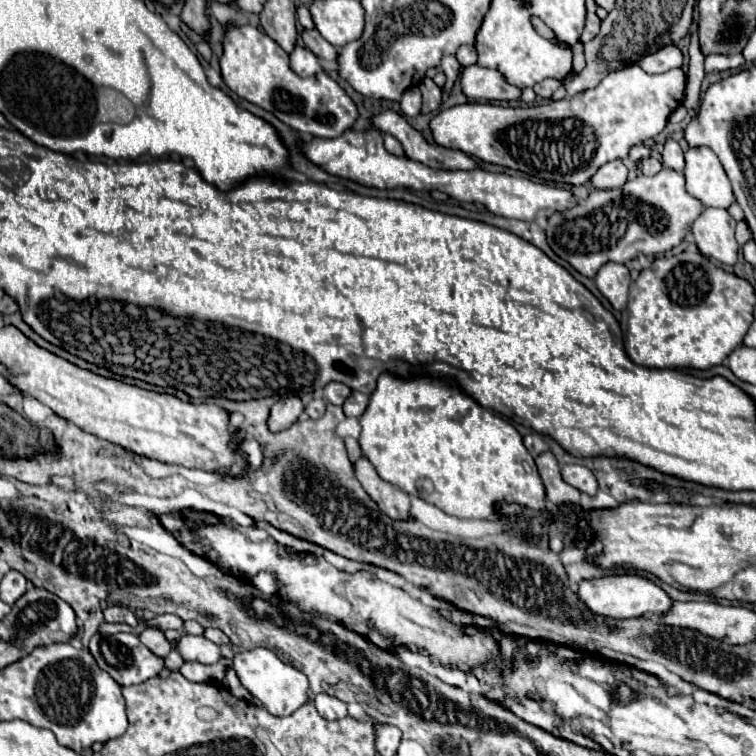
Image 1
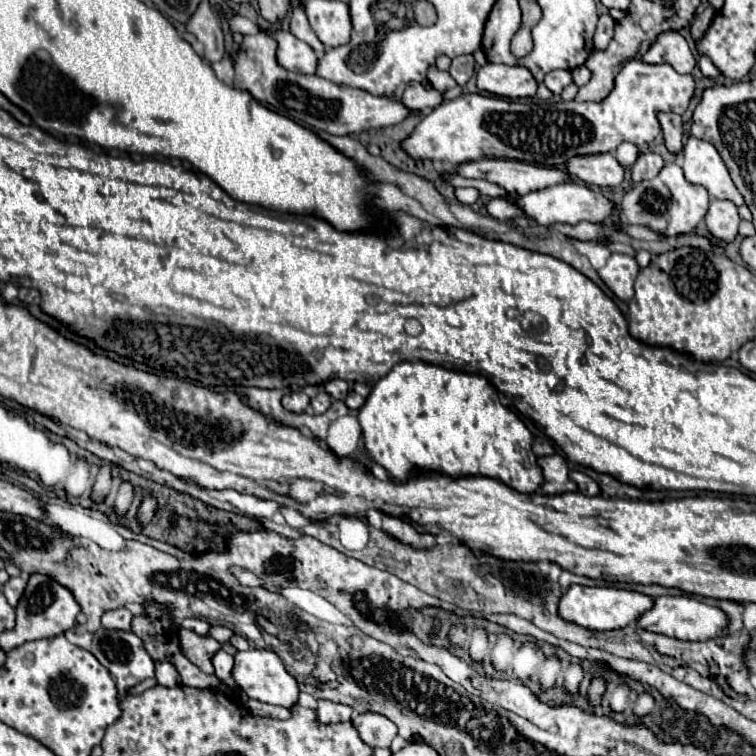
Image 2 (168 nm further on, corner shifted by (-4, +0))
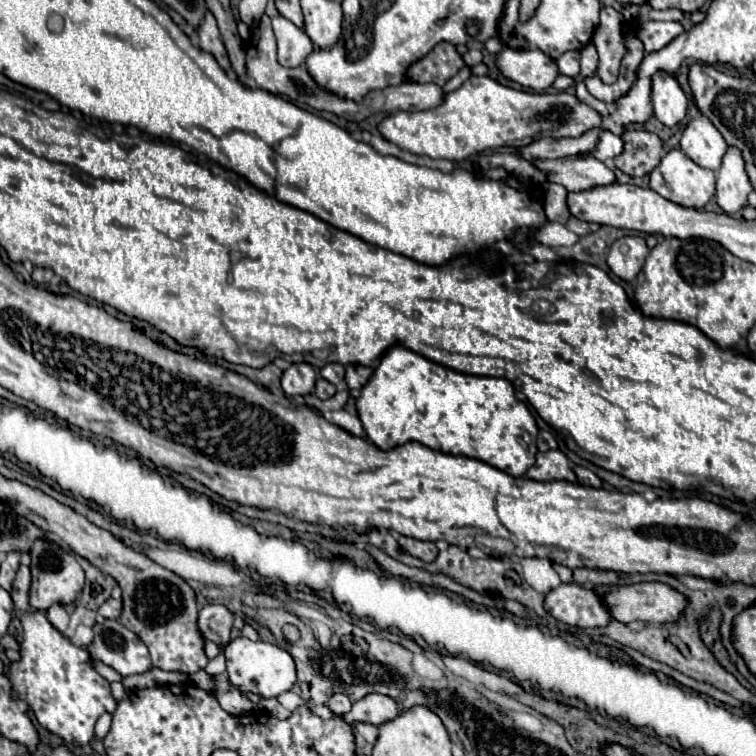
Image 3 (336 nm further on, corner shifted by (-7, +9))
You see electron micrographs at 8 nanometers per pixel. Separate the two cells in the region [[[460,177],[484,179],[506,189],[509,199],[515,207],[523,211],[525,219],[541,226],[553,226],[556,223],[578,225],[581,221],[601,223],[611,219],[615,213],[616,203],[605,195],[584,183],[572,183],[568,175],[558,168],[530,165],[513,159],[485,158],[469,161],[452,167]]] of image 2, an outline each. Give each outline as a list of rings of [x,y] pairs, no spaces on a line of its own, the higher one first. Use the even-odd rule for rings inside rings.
[[[485,158],[452,167],[460,177],[484,179],[507,192],[525,194],[569,180],[558,168],[530,165],[513,159]]]
[[[570,180],[525,194],[508,192],[508,196],[512,204],[523,211],[525,219],[532,220],[533,223],[545,227],[551,227],[556,223],[578,225],[581,221],[601,223],[604,220],[611,219],[612,215],[609,213],[616,211],[616,203],[607,199],[601,191],[582,182],[572,183]]]

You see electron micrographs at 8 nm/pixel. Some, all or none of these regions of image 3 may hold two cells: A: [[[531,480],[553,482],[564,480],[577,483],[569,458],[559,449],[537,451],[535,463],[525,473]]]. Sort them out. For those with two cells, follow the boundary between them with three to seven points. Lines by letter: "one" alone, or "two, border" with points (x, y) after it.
A: one

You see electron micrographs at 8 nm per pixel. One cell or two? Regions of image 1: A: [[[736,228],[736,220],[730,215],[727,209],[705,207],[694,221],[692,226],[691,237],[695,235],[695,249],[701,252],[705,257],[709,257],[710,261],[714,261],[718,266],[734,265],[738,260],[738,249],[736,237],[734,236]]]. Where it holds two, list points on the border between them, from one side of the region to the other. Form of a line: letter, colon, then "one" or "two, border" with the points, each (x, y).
A: one

